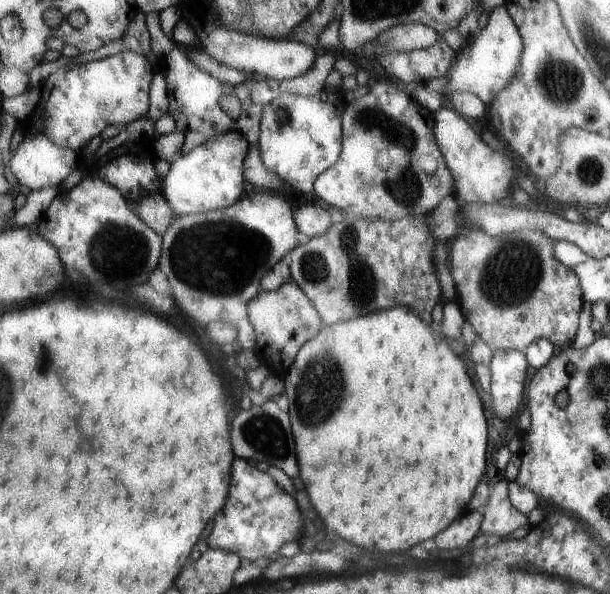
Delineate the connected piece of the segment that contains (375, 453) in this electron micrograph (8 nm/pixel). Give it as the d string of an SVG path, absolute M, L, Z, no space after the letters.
M397 304L395 308L387 308L385 312L371 312L365 316L357 316L353 320L345 320L341 324L323 326L323 332L317 334L311 342L307 342L293 362L289 374L283 378L287 382L287 398L289 398L289 414L291 414L291 426L293 436L297 442L297 454L299 454L299 466L301 466L301 478L307 486L307 492L311 496L311 502L315 504L317 512L323 516L329 528L335 528L345 540L351 540L367 550L379 550L379 552L405 552L413 548L419 542L425 542L427 538L437 536L445 528L449 528L455 520L459 520L469 500L473 498L479 482L485 476L487 464L489 464L489 440L487 440L487 428L489 422L485 418L483 402L477 394L477 388L469 376L467 364L461 356L455 354L449 344L449 338L441 332L435 324L427 324L421 314L411 304Z

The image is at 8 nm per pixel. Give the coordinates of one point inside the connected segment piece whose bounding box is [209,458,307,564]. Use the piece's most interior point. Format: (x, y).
(261, 516)

